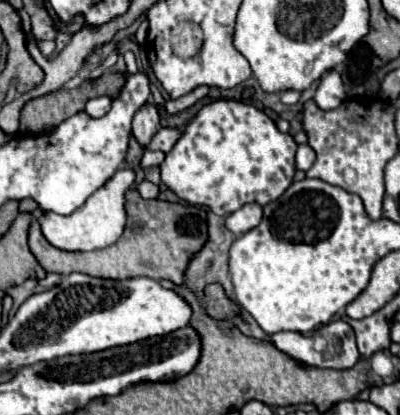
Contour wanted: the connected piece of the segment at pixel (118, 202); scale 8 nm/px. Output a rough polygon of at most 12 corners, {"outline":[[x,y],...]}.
{"outline":[[121,168],[71,216],[41,212],[43,236],[61,250],[97,250],[123,234]]}

